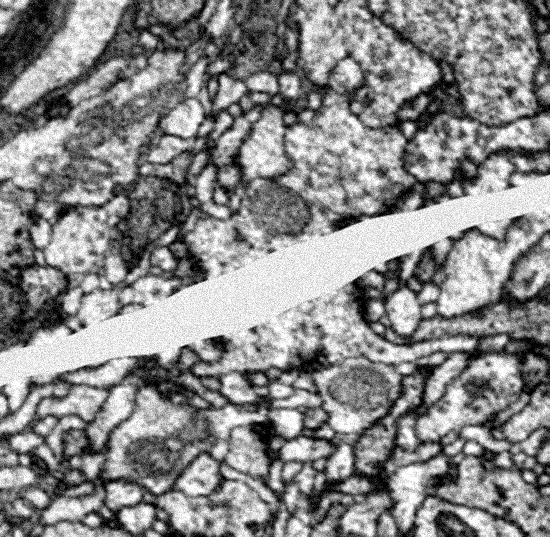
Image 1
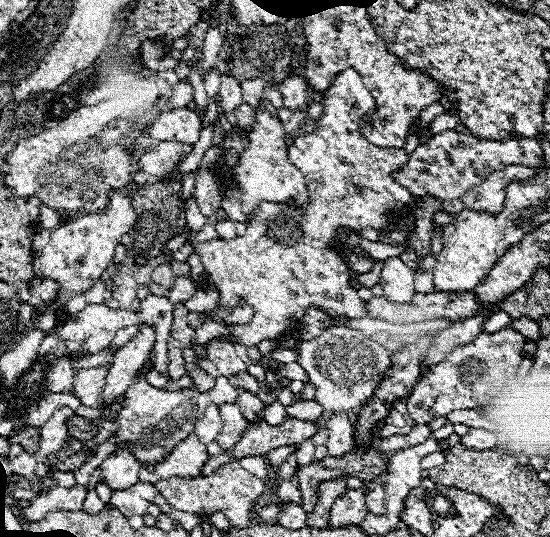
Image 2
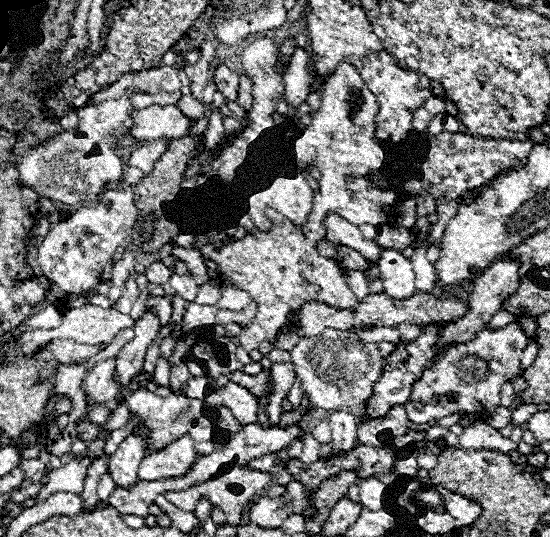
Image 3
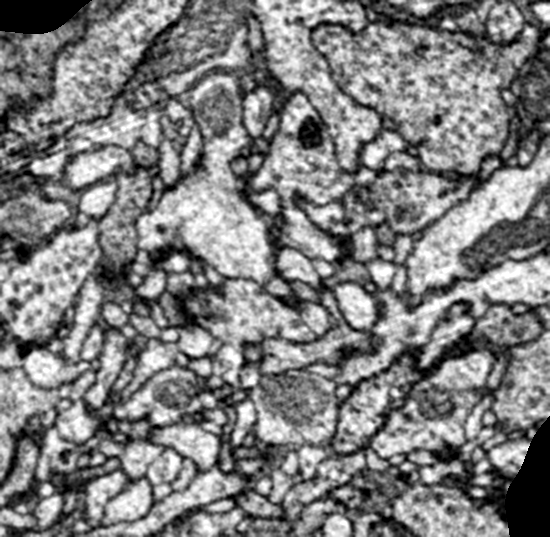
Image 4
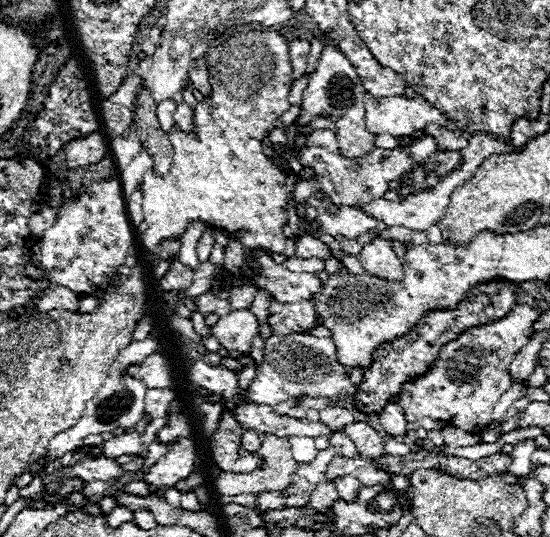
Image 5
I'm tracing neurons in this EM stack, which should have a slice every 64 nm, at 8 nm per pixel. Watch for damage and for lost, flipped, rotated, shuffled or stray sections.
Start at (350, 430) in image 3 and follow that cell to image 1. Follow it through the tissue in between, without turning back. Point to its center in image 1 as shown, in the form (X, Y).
(340, 466)

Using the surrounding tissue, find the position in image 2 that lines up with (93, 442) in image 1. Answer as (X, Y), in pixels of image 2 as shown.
(89, 427)

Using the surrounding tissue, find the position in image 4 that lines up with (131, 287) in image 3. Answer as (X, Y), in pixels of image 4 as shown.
(92, 331)

